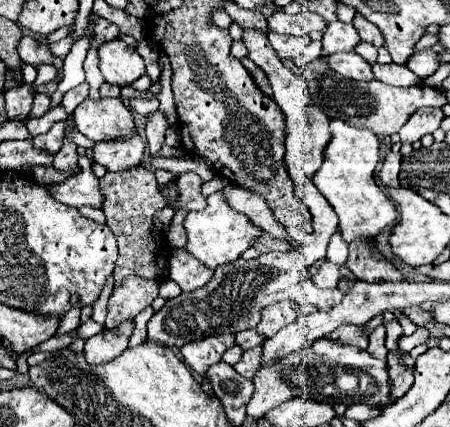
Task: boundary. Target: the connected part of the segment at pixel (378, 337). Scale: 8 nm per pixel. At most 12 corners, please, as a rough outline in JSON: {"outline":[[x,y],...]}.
{"outline":[[384,325],[370,333],[370,345],[366,351],[378,359],[386,357]]}

